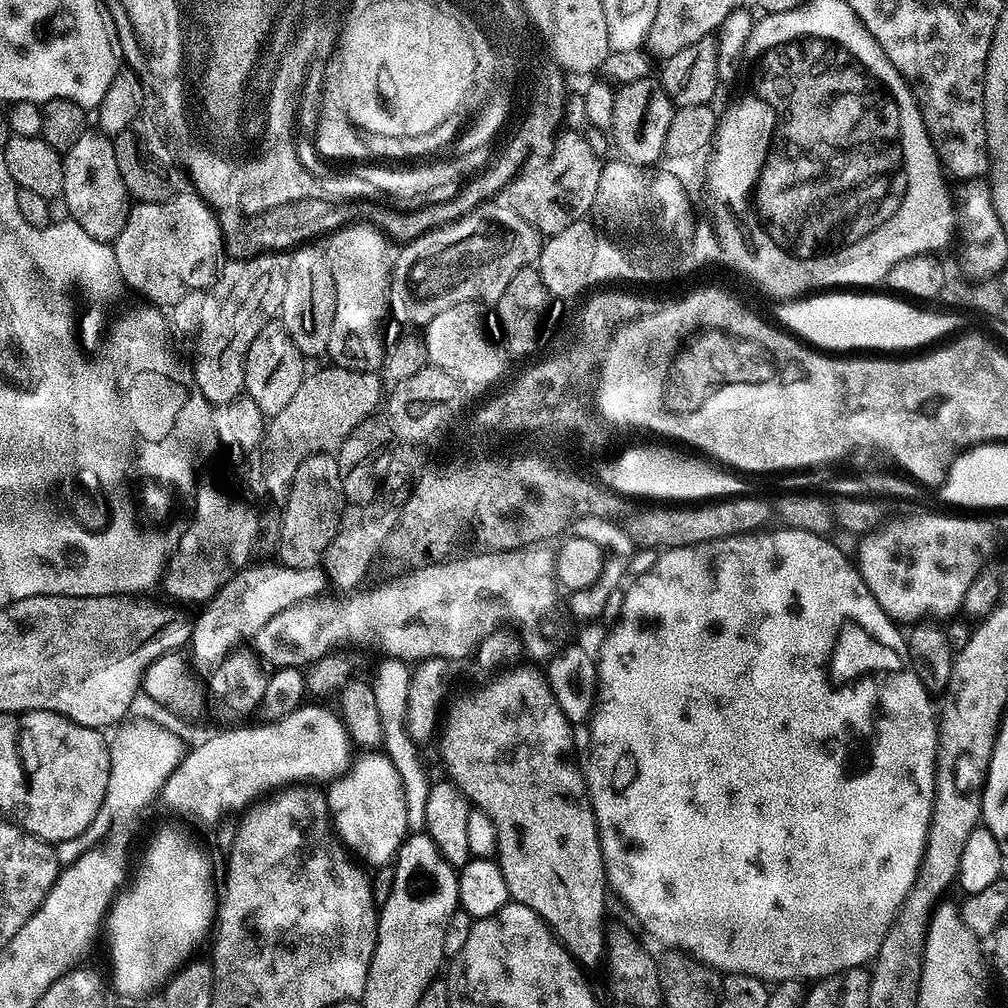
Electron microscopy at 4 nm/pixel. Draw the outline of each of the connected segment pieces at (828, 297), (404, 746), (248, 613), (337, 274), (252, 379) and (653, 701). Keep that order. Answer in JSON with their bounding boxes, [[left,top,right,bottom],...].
[[775,290,964,354],[370,658,430,834],[190,565,330,666],[326,222,393,372],[244,322,306,418],[586,526,938,982]]

